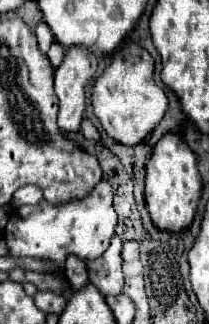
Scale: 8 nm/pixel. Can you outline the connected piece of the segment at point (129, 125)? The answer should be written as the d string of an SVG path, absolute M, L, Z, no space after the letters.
M131 43L113 55L111 65L93 85L93 109L109 137L123 145L143 143L161 123L167 111L167 95L155 81L155 61L139 45Z

